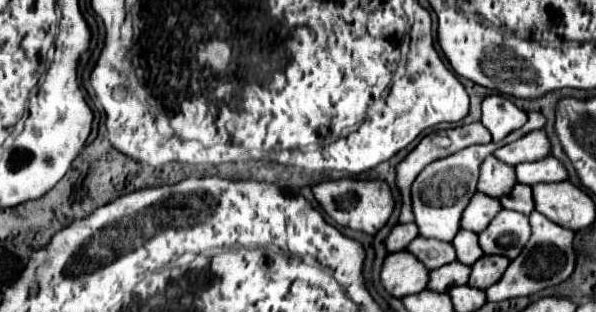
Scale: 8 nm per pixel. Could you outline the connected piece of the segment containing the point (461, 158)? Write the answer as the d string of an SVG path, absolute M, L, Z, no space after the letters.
M528 113L528 121L512 131L502 143L486 143L486 145L470 145L450 157L438 159L434 163L430 163L412 183L412 211L416 217L416 225L418 225L418 235L426 237L426 239L438 239L438 241L450 241L454 239L456 231L458 231L458 223L462 217L462 211L466 207L466 203L470 201L470 197L476 193L476 181L478 181L478 167L482 163L482 159L486 159L488 155L492 155L498 147L516 141L520 137L524 137L530 131L542 129L546 123L544 115L540 113Z

